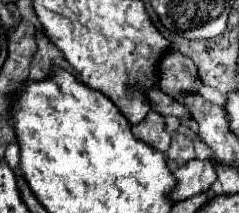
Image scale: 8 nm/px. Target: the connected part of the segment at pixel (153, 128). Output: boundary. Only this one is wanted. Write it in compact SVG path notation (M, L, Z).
M151 111L145 121L141 121L141 125L133 127L133 135L161 153L167 153L169 149L169 133L165 131L165 121L155 111Z

